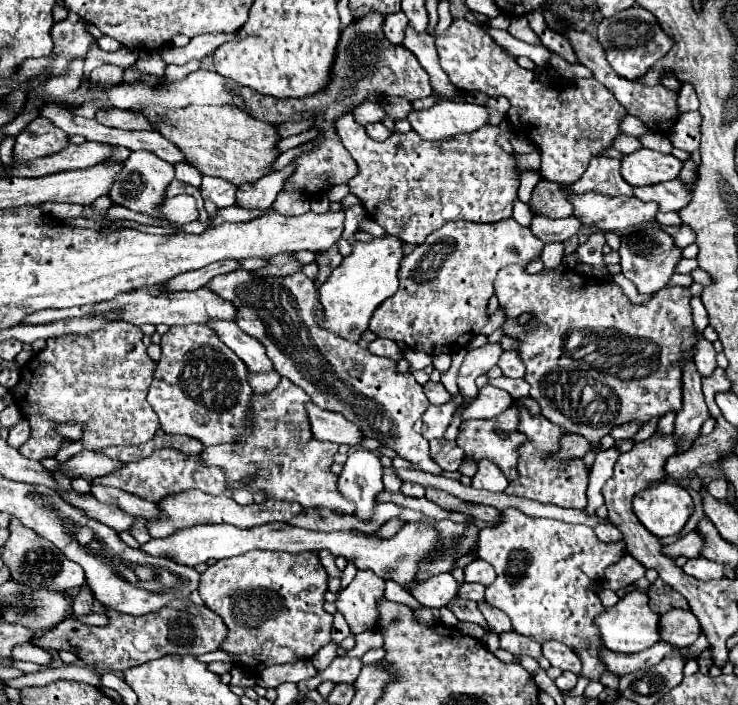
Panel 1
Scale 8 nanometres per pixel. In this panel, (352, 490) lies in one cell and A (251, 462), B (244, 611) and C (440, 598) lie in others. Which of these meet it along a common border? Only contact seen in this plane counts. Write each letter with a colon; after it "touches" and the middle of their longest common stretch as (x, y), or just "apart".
A: touches (345, 497)
B: apart
C: apart

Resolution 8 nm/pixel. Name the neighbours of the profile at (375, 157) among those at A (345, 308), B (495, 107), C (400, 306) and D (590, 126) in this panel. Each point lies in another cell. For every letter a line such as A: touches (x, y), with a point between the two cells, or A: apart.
A: touches (396, 237)
B: touches (498, 124)
C: touches (461, 219)
D: touches (509, 126)

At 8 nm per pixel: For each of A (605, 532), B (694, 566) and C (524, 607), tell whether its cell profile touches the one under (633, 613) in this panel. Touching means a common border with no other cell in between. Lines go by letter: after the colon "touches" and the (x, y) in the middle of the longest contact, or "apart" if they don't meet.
A: apart
B: apart
C: touches (597, 627)

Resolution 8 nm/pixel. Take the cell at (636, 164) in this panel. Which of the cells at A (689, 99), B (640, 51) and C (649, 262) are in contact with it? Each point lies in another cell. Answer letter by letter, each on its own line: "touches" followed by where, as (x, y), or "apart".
A: apart
B: apart
C: apart

